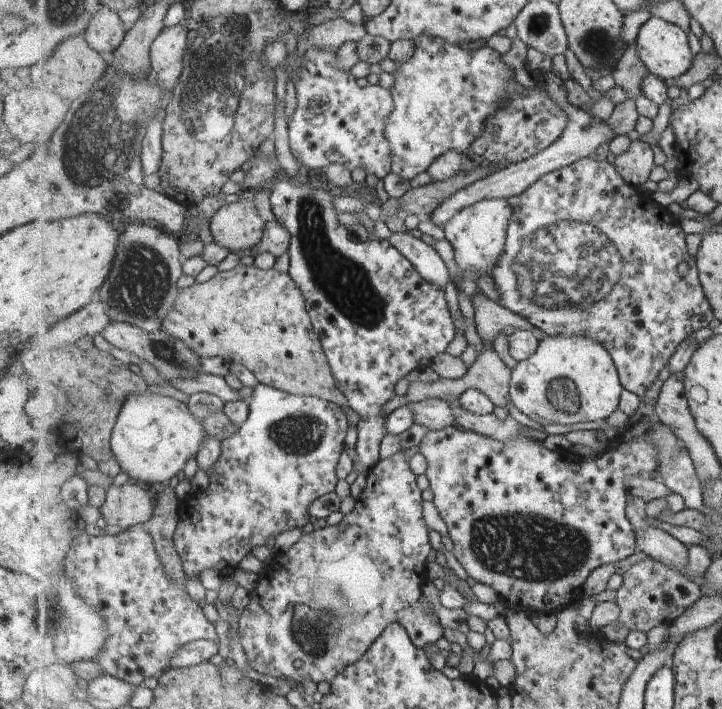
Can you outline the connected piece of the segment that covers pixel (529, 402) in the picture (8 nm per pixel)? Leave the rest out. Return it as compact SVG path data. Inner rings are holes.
M573 334L548 336L539 342L537 352L524 361L518 361L512 369L510 400L513 405L533 421L549 424L581 424L607 420L617 408L619 409L624 385L620 373L609 350L591 336Z

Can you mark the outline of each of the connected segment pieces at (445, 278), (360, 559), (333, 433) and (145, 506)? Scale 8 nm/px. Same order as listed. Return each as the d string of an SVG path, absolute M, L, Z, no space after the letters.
M395 232L388 241L395 247L403 256L413 263L413 266L419 270L419 274L431 282L433 286L439 288L447 288L447 284L451 281L449 268L445 266L443 258L439 256L439 252L433 246L425 244L420 238L415 238L408 232Z
M401 449L397 454L379 460L376 466L367 472L366 486L356 499L353 510L343 516L337 525L322 525L316 527L312 532L305 533L286 553L276 554L270 565L259 572L261 576L259 584L255 590L248 593L250 604L245 608L240 618L241 644L243 644L247 658L254 669L274 677L293 679L298 683L303 682L305 678L310 678L316 684L325 681L331 683L335 676L339 676L341 670L345 670L350 664L357 663L390 624L402 624L407 630L411 642L419 648L425 648L427 644L435 644L442 637L439 618L431 612L427 612L427 608L421 604L423 597L421 589L423 584L429 580L426 568L427 558L429 558L431 550L433 551L433 546L429 542L429 529L425 524L425 518L423 518L423 496L421 496L421 488L417 484L417 475L413 474L413 470L409 466L409 458L403 456L404 452L405 450Z
M259 383L252 392L249 398L250 412L247 422L238 428L238 431L230 438L222 441L221 457L213 468L209 468L208 484L206 488L199 490L192 490L179 502L178 522L173 536L174 547L176 552L182 558L182 564L186 574L189 577L198 577L201 570L210 571L212 574L220 576L230 575L233 576L237 564L247 556L256 551L257 545L265 546L269 542L269 538L276 538L280 533L292 530L293 528L302 528L309 522L309 508L313 506L316 500L319 500L325 494L336 490L339 478L337 474L337 467L339 460L345 450L345 436L349 430L349 422L347 422L347 414L328 400L317 398L316 396L305 396L291 394L278 388Z
M126 482L121 486L110 486L105 504L98 510L107 524L127 529L150 522L155 508L155 500L148 490L133 482Z

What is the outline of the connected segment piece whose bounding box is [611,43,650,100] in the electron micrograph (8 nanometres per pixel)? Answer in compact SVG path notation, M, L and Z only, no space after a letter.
M636 43L630 44L625 49L625 54L611 71L614 85L621 86L628 94L629 99L635 99L643 94L643 80L649 76L650 70L639 54Z

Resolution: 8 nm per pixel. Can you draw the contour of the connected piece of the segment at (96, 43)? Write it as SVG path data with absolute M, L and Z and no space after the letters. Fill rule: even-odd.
M105 6L93 16L86 30L89 32L83 38L87 38L87 44L106 56L112 55L122 45L127 33L121 16Z

